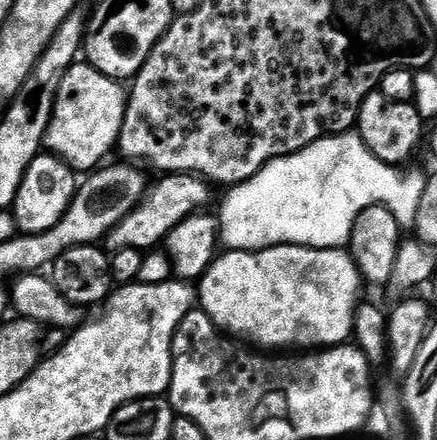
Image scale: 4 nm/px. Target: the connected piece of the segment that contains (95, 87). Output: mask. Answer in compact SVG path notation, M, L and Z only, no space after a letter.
M86 63L71 65L59 88L53 119L47 132L46 148L76 171L94 170L102 162L99 160L118 146L128 100L128 90L115 78L106 77Z

